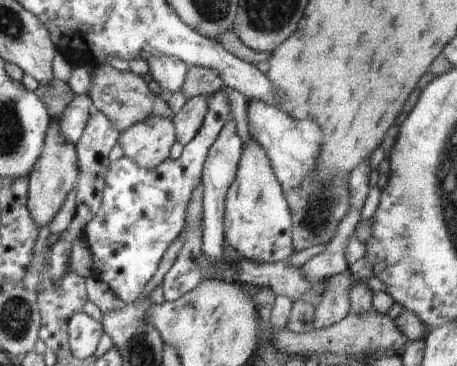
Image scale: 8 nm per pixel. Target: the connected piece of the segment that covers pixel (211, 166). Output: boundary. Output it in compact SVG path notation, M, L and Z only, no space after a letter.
M231 118L223 125L217 140L208 150L207 158L204 162L202 170L202 185L204 188L202 200L204 210L204 215L202 216L202 252L213 262L224 261L224 204L229 187L236 177L237 165L239 164L243 147L244 142L236 129L236 120Z

